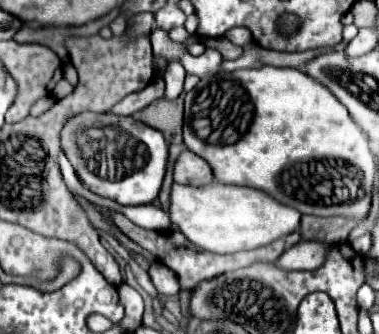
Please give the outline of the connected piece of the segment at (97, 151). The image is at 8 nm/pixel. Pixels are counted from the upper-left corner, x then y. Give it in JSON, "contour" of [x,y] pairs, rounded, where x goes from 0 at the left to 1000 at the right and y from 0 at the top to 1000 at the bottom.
{"contour":[[[214,338],[177,362],[161,428],[203,530],[251,584],[298,596],[314,614],[383,614],[414,596],[446,482],[446,434],[425,392],[351,350]]]}

